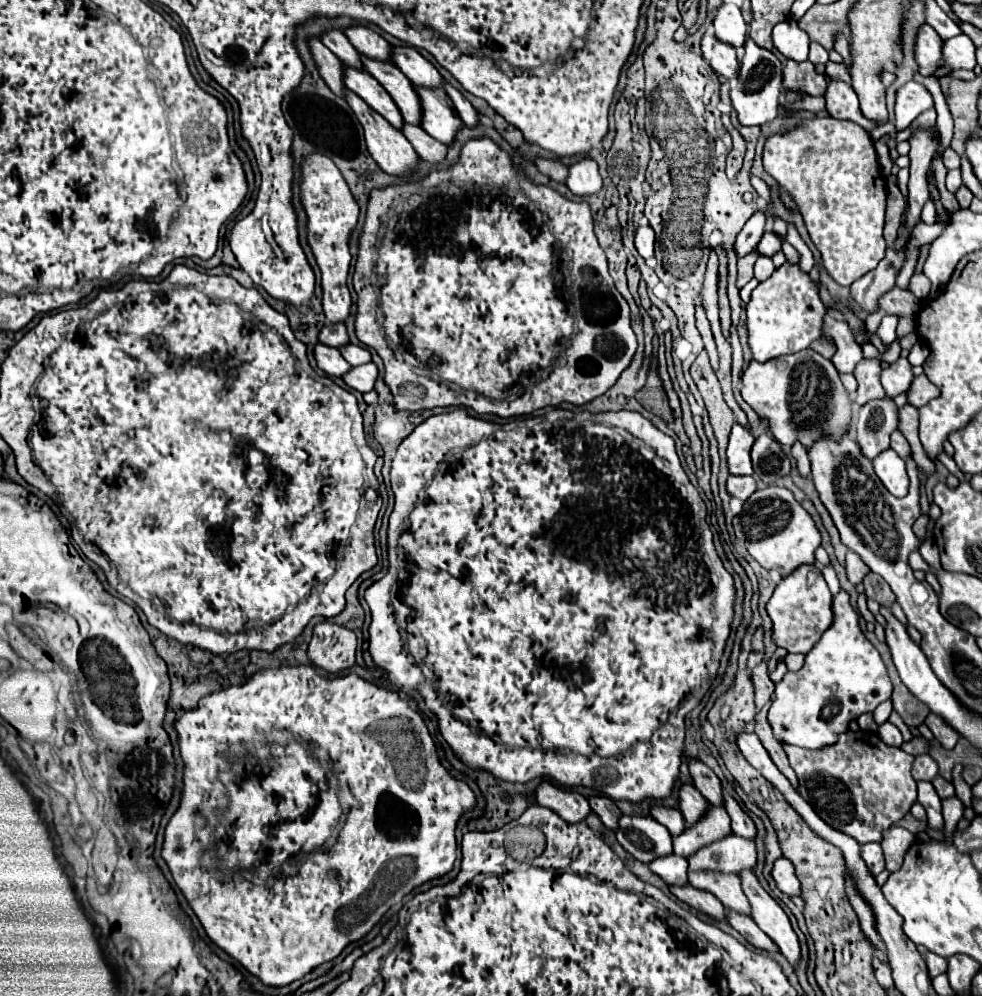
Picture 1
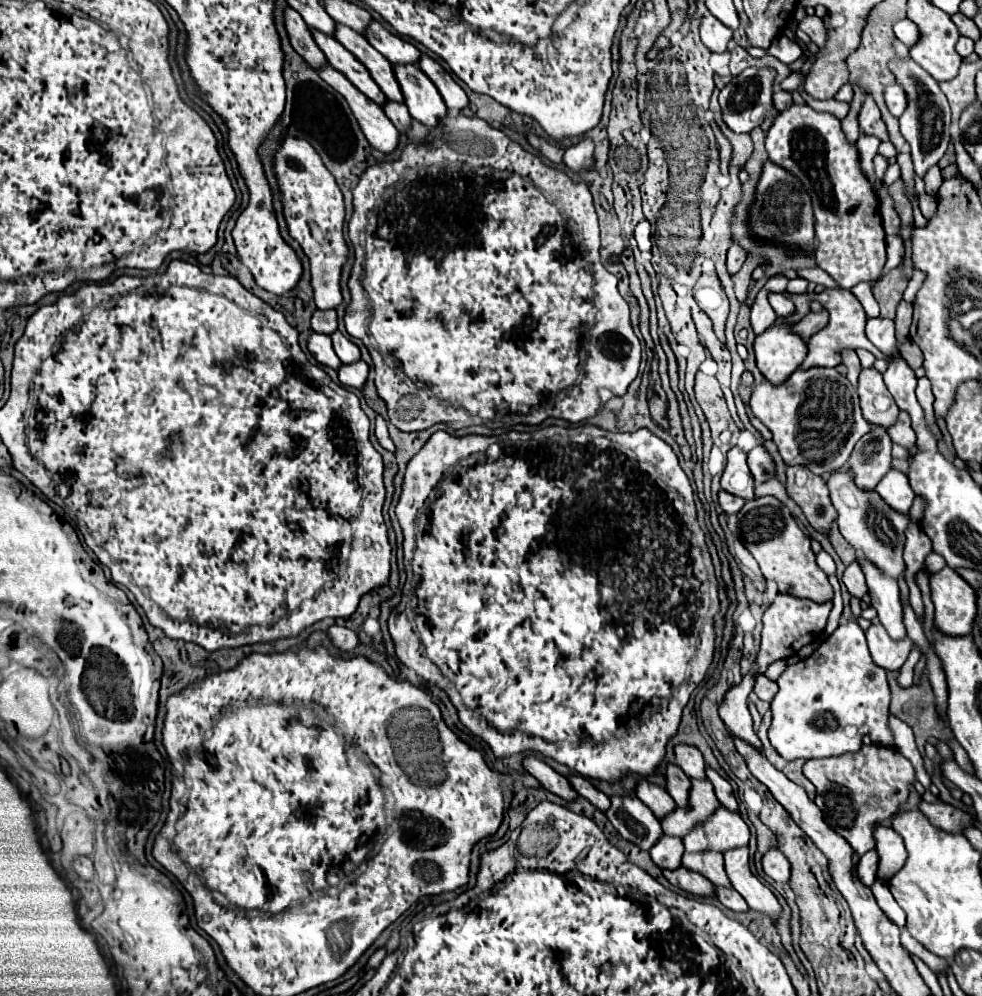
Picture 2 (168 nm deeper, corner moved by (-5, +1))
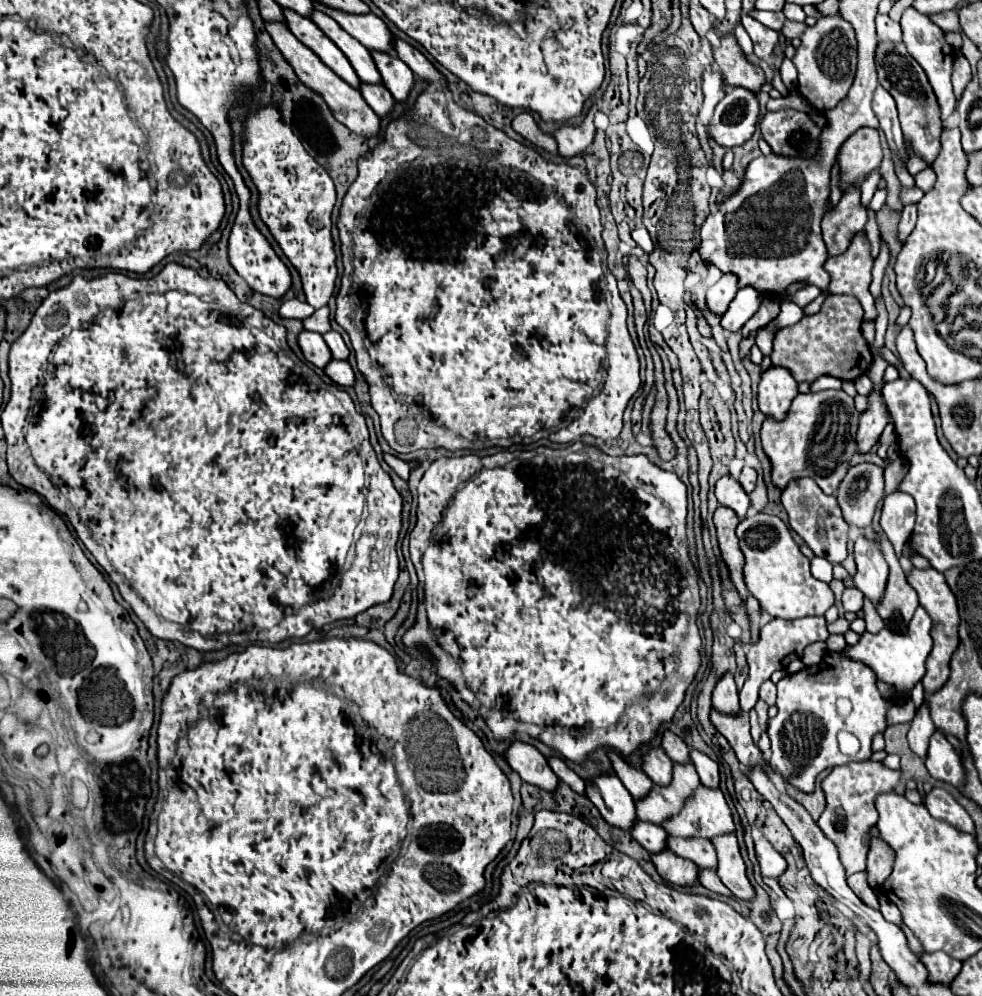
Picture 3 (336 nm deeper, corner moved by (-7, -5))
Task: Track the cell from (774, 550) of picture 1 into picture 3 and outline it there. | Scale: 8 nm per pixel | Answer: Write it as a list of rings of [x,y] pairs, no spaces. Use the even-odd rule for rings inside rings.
[[[766,513],[744,517],[736,529],[736,535],[746,557],[744,579],[748,591],[752,591],[752,595],[772,617],[796,619],[806,615],[824,615],[834,605],[834,593],[830,585],[810,573],[810,559],[800,551],[792,531],[780,517]],[[776,587],[780,587],[780,597],[776,597]]]

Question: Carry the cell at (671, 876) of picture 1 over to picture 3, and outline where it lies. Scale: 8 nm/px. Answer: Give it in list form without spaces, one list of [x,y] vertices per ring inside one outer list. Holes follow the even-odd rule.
[[[640,821],[640,825],[636,825],[636,829],[632,829],[630,835],[650,855],[656,855],[656,853],[662,853],[664,849],[668,849],[668,833],[660,825],[648,825],[646,821]]]

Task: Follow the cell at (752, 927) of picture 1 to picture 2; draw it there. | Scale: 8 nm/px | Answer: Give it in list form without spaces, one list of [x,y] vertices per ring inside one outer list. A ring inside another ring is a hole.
[[[716,887],[716,897],[720,899],[722,905],[726,905],[732,911],[748,911],[748,903],[744,901],[744,897],[732,889],[732,887]]]

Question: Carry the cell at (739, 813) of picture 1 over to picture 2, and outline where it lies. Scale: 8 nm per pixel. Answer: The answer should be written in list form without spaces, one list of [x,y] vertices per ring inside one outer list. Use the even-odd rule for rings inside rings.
[[[706,767],[706,775],[708,775],[708,781],[712,783],[714,787],[714,793],[718,797],[718,801],[730,809],[730,811],[738,811],[738,803],[736,803],[736,797],[734,797],[734,791],[730,787],[730,783],[726,779],[722,779],[712,767]]]

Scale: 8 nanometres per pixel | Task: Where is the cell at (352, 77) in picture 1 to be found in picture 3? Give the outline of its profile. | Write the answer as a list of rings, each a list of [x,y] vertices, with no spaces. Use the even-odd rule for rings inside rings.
[[[284,9],[284,15],[288,17],[288,29],[294,33],[296,39],[300,39],[306,47],[310,47],[336,75],[340,75],[348,85],[354,89],[360,89],[360,79],[354,73],[350,61],[344,57],[344,53],[318,29],[316,23],[312,23],[306,17],[300,17],[298,13]]]

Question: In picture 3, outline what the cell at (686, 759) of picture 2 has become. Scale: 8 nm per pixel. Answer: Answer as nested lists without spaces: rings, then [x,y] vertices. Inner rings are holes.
[[[666,731],[662,737],[662,747],[666,751],[666,755],[680,765],[688,765],[690,763],[690,747],[672,731]]]

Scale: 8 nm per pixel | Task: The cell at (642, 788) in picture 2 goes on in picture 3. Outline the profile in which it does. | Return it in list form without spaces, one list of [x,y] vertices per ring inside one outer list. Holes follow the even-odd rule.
[[[610,753],[610,761],[614,765],[616,775],[620,777],[620,781],[624,783],[624,787],[632,793],[632,797],[636,799],[644,799],[650,795],[650,791],[654,789],[654,783],[648,779],[648,775],[640,769],[634,769],[630,763],[626,763],[620,755]]]

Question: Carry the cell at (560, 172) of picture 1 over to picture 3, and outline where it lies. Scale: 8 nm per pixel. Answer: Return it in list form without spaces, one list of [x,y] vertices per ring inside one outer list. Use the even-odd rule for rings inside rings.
[[[520,113],[518,117],[514,117],[512,129],[514,129],[518,135],[522,135],[524,139],[528,139],[532,145],[542,147],[544,151],[548,151],[548,153],[552,153],[552,155],[558,155],[558,145],[556,145],[556,141],[554,141],[552,137],[544,135],[544,133],[538,129],[538,125],[536,125],[536,121],[532,119],[530,113]]]

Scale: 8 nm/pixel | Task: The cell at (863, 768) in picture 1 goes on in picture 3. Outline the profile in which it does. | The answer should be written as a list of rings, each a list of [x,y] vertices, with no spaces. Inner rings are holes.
[[[862,761],[862,763],[848,763],[842,767],[834,767],[830,775],[820,783],[826,795],[826,809],[818,819],[820,829],[824,835],[838,847],[840,861],[846,869],[846,875],[858,873],[866,869],[866,855],[870,847],[870,829],[878,823],[876,811],[876,797],[880,793],[890,793],[900,783],[902,771],[888,769],[884,763],[876,761]]]

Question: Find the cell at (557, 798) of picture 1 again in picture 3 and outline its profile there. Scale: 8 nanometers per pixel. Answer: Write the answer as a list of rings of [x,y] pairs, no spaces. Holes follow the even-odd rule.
[[[512,743],[506,751],[508,765],[522,777],[522,781],[532,783],[544,791],[554,793],[560,785],[558,777],[552,773],[548,761],[540,755],[540,751],[526,743]]]

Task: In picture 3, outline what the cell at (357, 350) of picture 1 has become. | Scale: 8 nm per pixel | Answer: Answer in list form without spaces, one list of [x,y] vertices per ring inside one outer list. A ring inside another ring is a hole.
[[[330,331],[328,335],[324,335],[324,341],[330,347],[334,359],[338,359],[338,361],[346,361],[348,359],[350,349],[346,347],[346,343],[344,343],[344,339],[342,339],[342,335],[338,331]]]

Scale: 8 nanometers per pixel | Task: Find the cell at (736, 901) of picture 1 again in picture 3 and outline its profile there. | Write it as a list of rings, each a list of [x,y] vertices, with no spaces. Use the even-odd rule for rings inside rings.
[[[670,837],[672,841],[672,851],[682,857],[692,861],[698,869],[716,869],[716,849],[712,841],[704,839],[680,839],[680,837]]]

